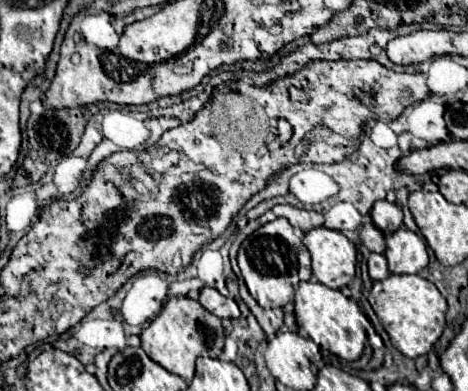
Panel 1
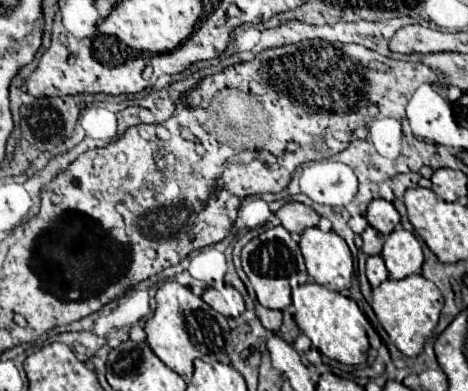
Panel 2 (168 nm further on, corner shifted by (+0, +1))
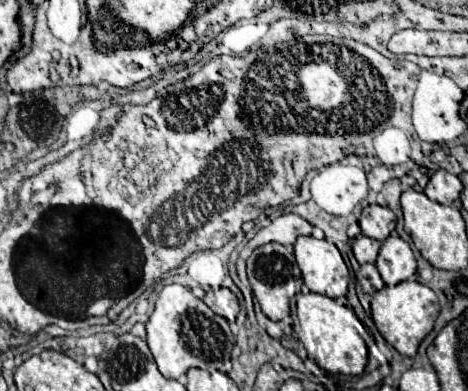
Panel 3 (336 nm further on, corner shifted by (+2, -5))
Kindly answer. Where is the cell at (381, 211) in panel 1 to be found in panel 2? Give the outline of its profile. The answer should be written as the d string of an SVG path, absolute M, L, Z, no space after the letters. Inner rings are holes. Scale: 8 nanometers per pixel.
M377 198L375 202L371 202L371 206L367 208L367 220L369 224L379 230L381 234L391 234L395 230L395 226L401 222L399 212L395 210L395 206L383 198Z

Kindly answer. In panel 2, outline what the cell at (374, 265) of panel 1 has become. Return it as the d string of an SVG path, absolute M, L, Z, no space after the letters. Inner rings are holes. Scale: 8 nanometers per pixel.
M369 256L367 258L367 278L369 278L371 286L379 286L383 280L389 278L389 272L387 272L381 256Z

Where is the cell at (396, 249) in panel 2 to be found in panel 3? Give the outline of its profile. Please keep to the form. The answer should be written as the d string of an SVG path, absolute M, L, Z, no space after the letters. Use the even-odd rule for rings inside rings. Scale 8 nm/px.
M389 236L381 246L375 266L383 282L387 286L395 286L415 276L417 262L415 262L411 246L405 240L401 240L399 236Z

